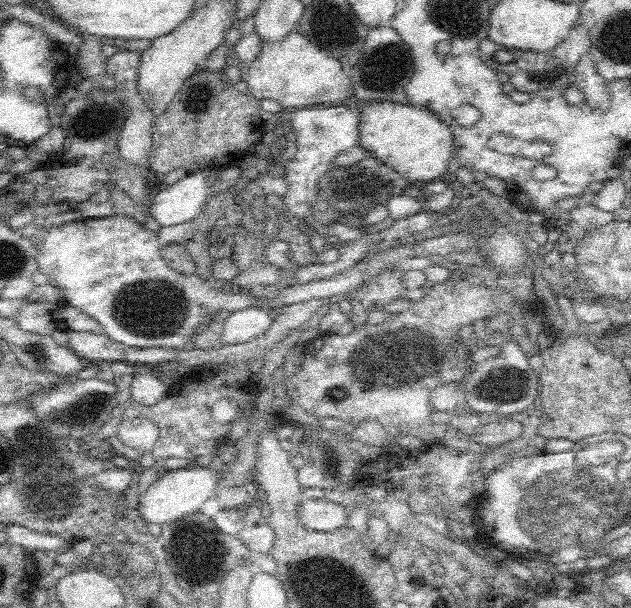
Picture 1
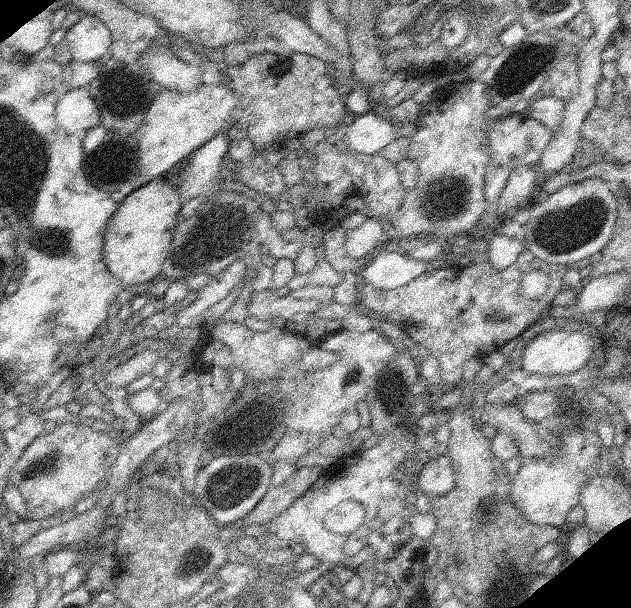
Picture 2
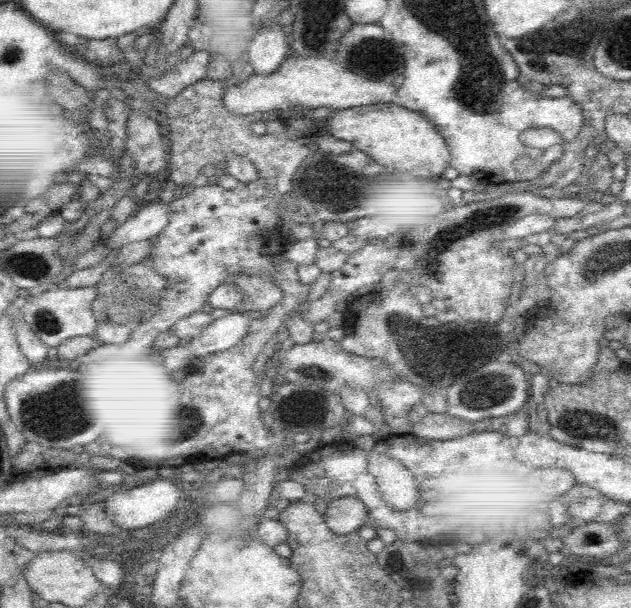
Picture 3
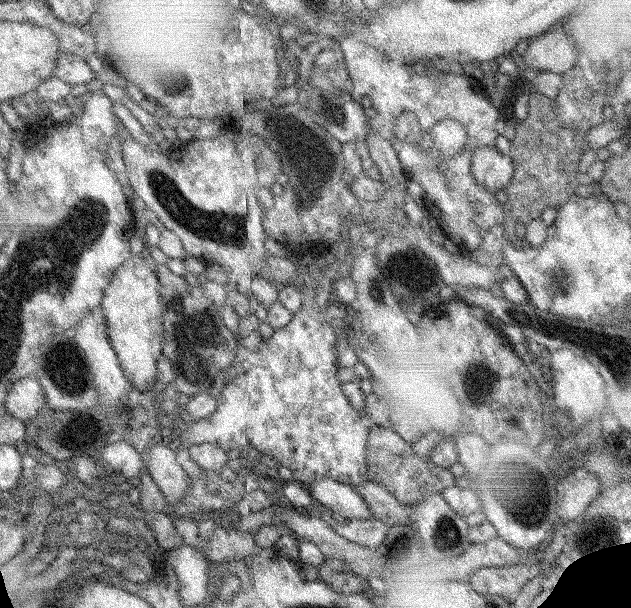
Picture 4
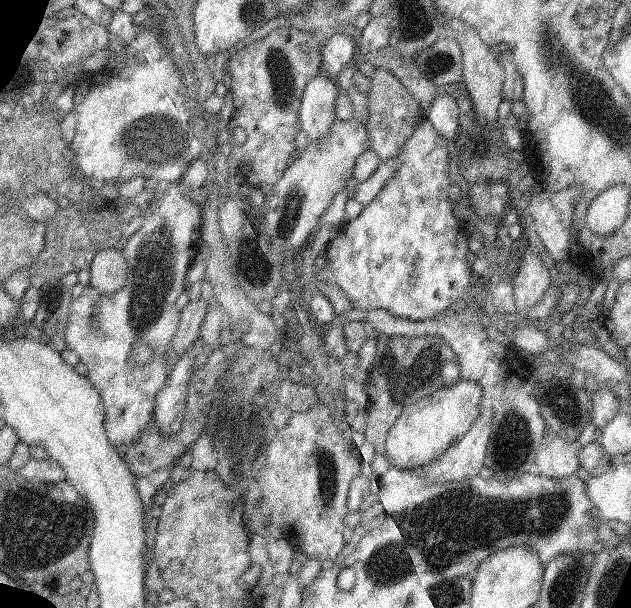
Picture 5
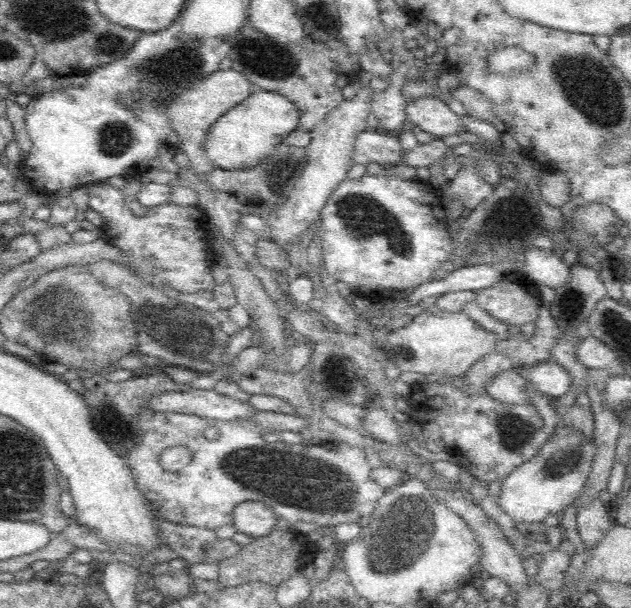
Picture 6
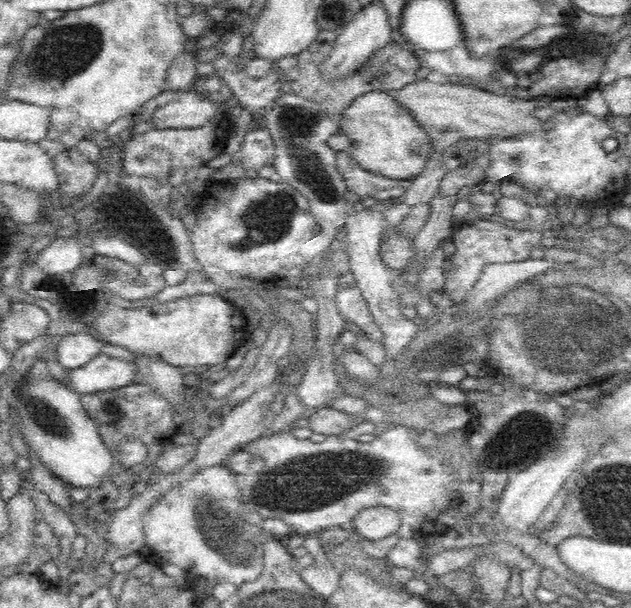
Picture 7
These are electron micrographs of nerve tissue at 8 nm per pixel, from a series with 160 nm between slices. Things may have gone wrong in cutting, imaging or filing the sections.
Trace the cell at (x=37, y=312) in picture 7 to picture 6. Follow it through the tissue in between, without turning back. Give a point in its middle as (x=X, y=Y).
(x=593, y=354)

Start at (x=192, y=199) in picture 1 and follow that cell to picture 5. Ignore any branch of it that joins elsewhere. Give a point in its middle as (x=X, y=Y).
(x=443, y=113)

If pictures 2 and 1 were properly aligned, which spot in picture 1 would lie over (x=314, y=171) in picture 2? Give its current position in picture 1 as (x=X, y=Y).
(x=229, y=203)

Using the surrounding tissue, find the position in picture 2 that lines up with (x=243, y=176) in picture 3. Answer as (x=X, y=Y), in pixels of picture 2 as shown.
(x=286, y=160)

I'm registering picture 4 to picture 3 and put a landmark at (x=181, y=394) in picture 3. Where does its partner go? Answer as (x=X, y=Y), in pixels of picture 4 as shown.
(x=453, y=378)

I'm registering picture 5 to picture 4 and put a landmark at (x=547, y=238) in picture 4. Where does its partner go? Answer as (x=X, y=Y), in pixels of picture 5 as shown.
(x=132, y=174)

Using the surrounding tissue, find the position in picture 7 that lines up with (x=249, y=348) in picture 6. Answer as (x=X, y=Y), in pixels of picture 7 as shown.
(x=388, y=352)

